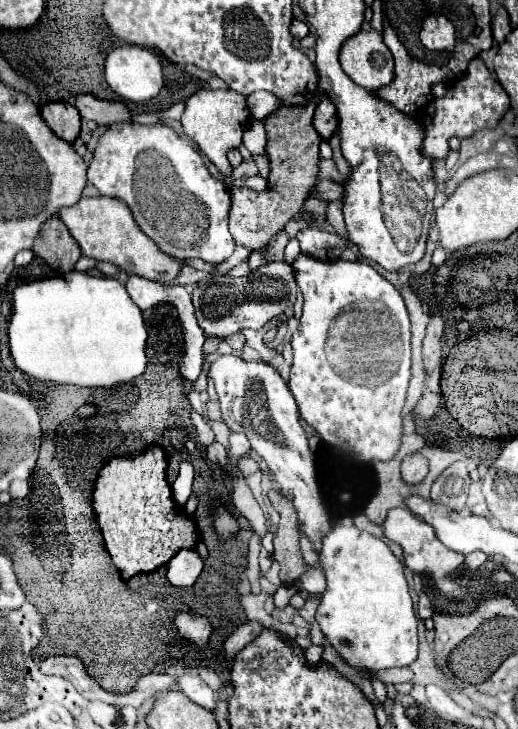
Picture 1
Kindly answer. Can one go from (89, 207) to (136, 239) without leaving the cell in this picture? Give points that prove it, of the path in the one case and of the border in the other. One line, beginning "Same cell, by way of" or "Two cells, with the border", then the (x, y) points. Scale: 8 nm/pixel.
Same cell, by way of (117, 215)

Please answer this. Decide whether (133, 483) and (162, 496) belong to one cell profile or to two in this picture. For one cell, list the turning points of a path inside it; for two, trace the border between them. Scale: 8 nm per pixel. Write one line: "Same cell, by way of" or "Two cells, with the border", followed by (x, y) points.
Same cell, by way of (150, 485), (165, 493)

